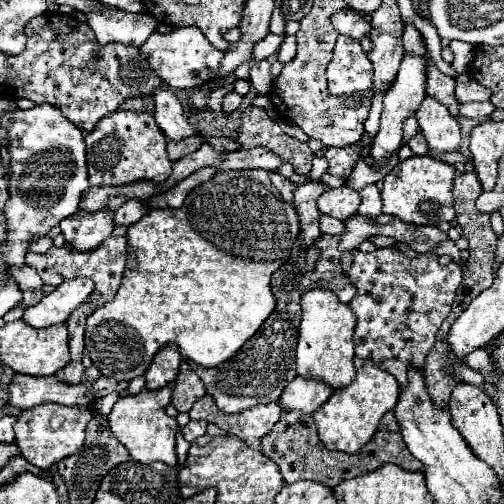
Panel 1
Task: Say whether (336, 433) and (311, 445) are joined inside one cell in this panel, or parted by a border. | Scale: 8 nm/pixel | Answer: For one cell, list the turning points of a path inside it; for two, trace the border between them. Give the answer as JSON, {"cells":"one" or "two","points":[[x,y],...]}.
{"cells":"two","points":[[312,416],[320,441],[330,451],[341,451],[349,454],[359,453],[362,447],[365,447],[377,433],[377,430],[379,430]]}

